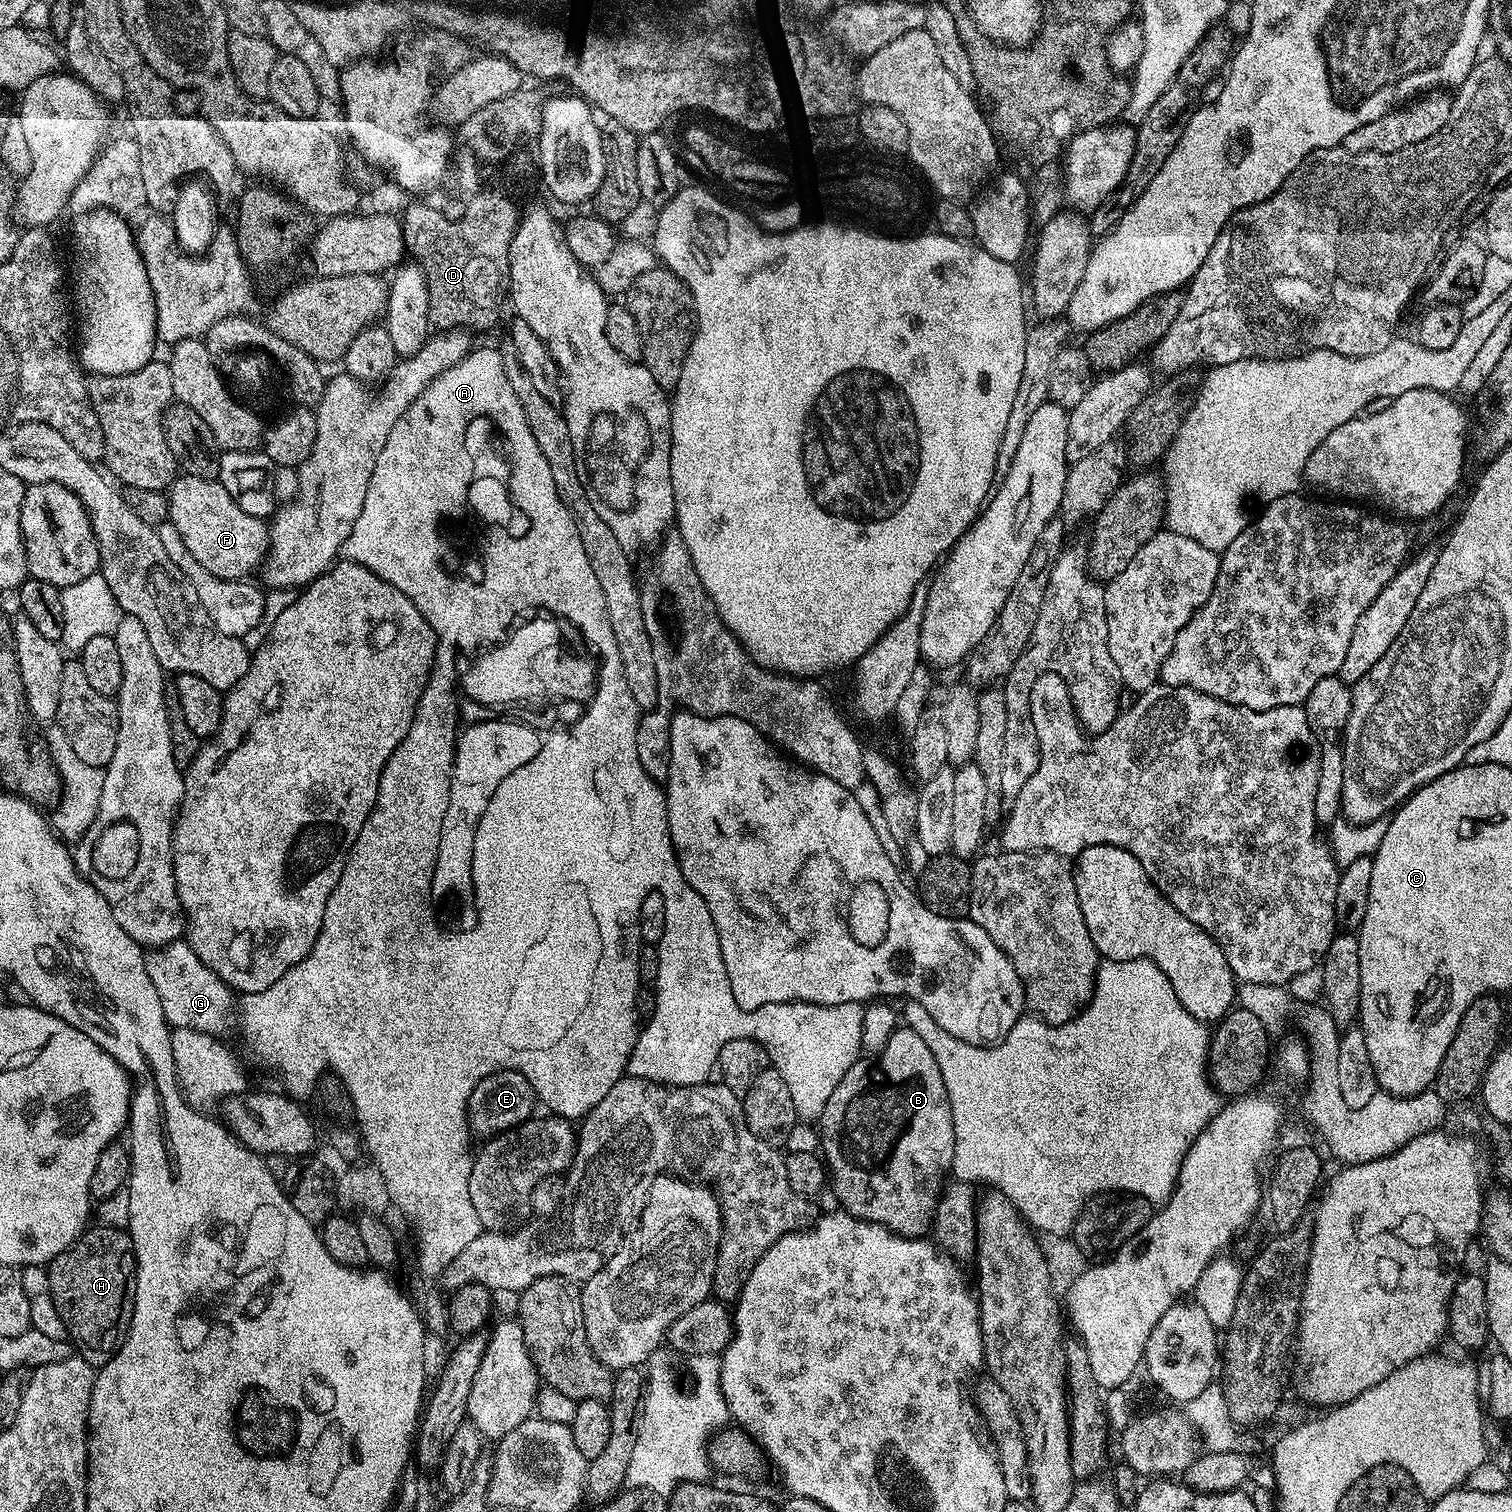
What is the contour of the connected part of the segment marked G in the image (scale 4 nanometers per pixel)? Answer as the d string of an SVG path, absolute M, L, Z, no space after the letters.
M183 939L175 940L162 948L149 951L146 956L146 970L154 990L158 990L158 1002L162 1002L162 1014L172 1028L185 1028L195 1032L205 1032L217 1038L234 1024L233 989L228 987L198 954Z

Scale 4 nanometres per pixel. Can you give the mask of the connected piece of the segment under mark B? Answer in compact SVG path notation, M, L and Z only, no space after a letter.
M898 1026L894 1030L894 1034L890 1034L890 1038L884 1043L880 1052L865 1055L857 1060L854 1066L850 1066L850 1070L846 1070L842 1082L838 1082L838 1086L834 1086L834 1094L830 1094L830 1098L826 1102L824 1113L820 1115L818 1121L818 1127L820 1127L820 1136L824 1139L822 1156L830 1173L830 1188L836 1191L836 1196L840 1199L839 1207L843 1211L862 1218L866 1222L874 1222L884 1228L889 1228L896 1236L922 1238L931 1233L932 1219L936 1216L936 1203L939 1202L940 1193L946 1187L944 1175L947 1177L952 1170L954 1118L950 1110L950 1098L946 1094L946 1082L942 1082L942 1070L938 1070L938 1062L930 1050L930 1046L926 1046L926 1042L922 1042L921 1036L914 1034L912 1028Z

